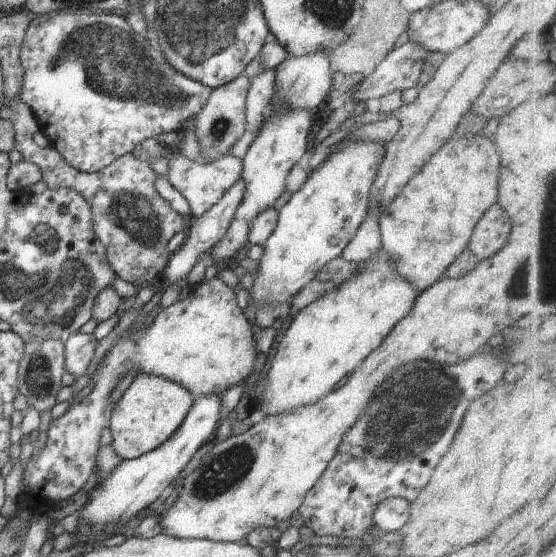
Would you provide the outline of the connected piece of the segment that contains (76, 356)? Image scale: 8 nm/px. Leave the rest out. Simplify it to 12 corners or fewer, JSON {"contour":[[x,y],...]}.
{"contour":[[75,333],[64,341],[64,364],[86,375],[99,341]]}

